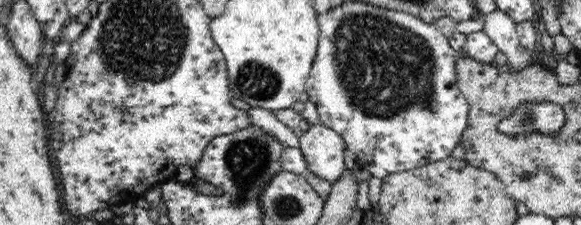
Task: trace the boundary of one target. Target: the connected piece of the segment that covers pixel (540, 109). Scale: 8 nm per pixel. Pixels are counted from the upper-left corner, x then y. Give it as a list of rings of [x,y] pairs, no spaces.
[[[551,102],[525,104],[517,107],[511,118],[499,122],[498,130],[505,134],[517,135],[537,131],[543,135],[555,135],[565,123],[562,107]]]

